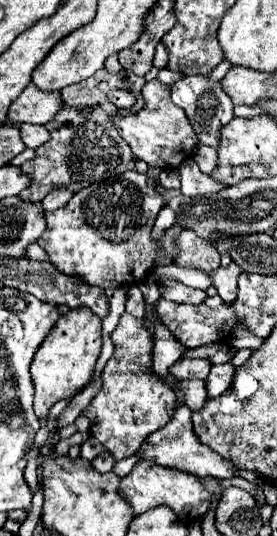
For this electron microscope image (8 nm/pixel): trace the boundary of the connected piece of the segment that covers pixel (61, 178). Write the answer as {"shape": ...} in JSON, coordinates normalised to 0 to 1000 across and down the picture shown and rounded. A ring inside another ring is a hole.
{"shape":[[[361,129],[347,140],[303,147],[303,155],[253,159],[217,170],[224,177],[224,203],[202,211],[188,226],[173,226],[159,237],[181,244],[181,263],[152,274],[130,278],[130,293],[116,300],[94,300],[72,315],[87,326],[116,334],[101,353],[72,360],[79,371],[101,371],[116,379],[152,375],[173,356],[238,349],[253,356],[289,356],[318,349],[325,341],[347,341],[361,334],[390,334],[390,326],[433,326],[455,319],[491,319],[491,323],[527,323],[534,308],[505,297],[491,297],[469,282],[469,274],[448,267],[433,256],[426,241],[404,229],[404,218],[419,215],[455,215],[455,207],[419,203],[390,188],[390,170],[397,166],[462,166],[484,174],[498,185],[491,196],[477,200],[477,211],[520,200],[520,181],[513,181],[513,162],[520,147],[498,140],[477,140],[477,132],[433,132],[419,140],[390,136],[383,129]],[[296,203],[325,203],[318,215],[296,215]]]}

